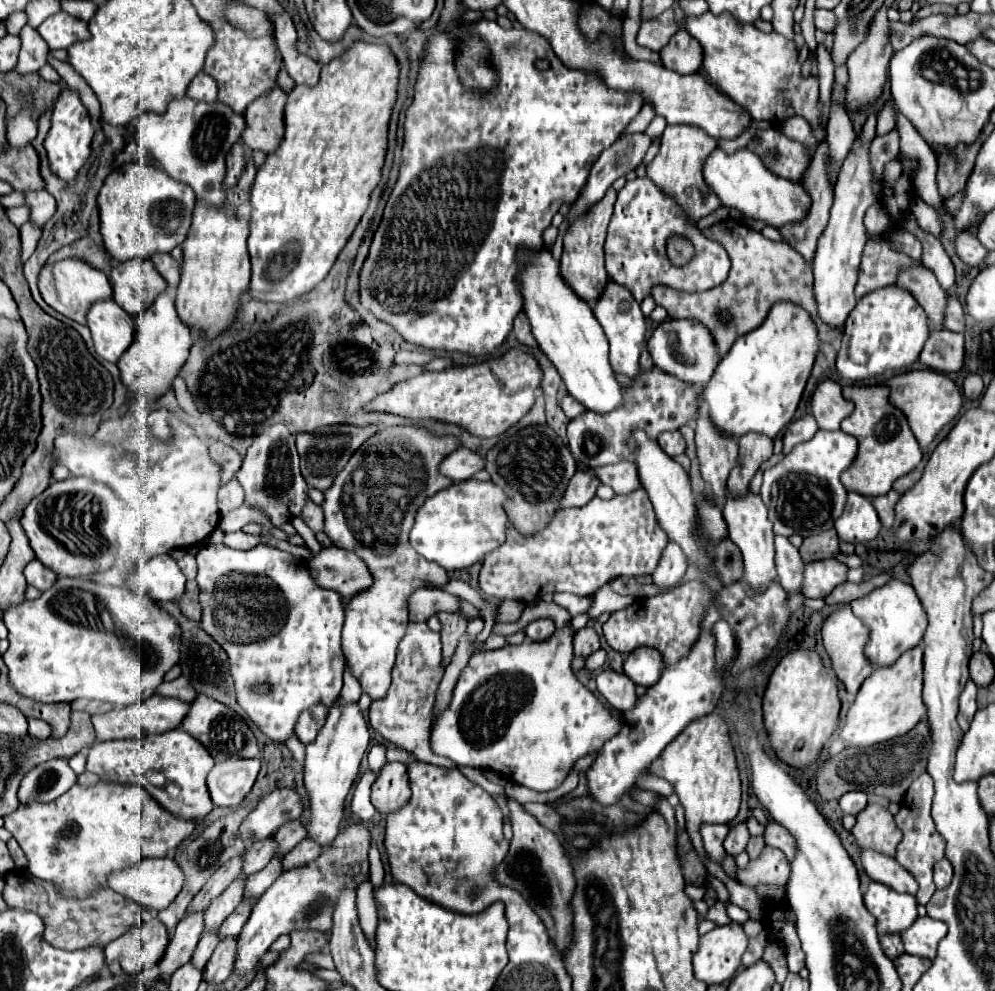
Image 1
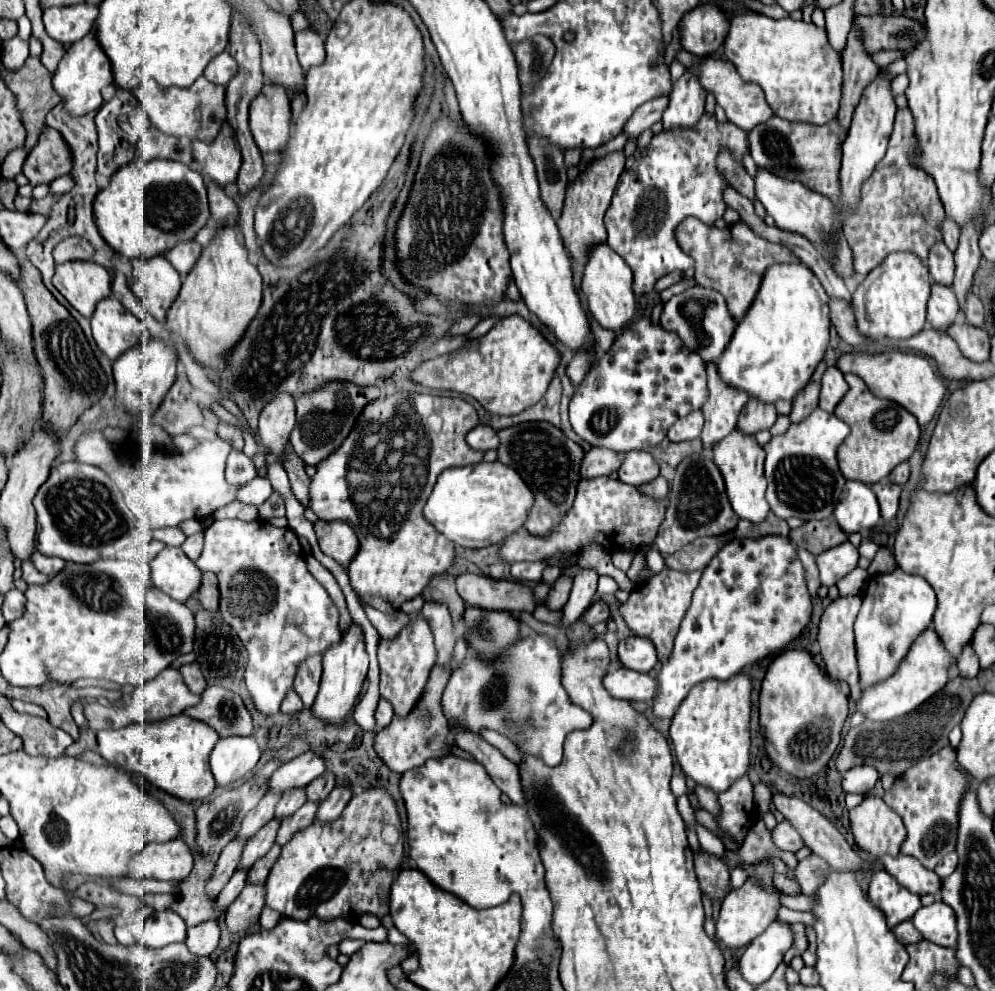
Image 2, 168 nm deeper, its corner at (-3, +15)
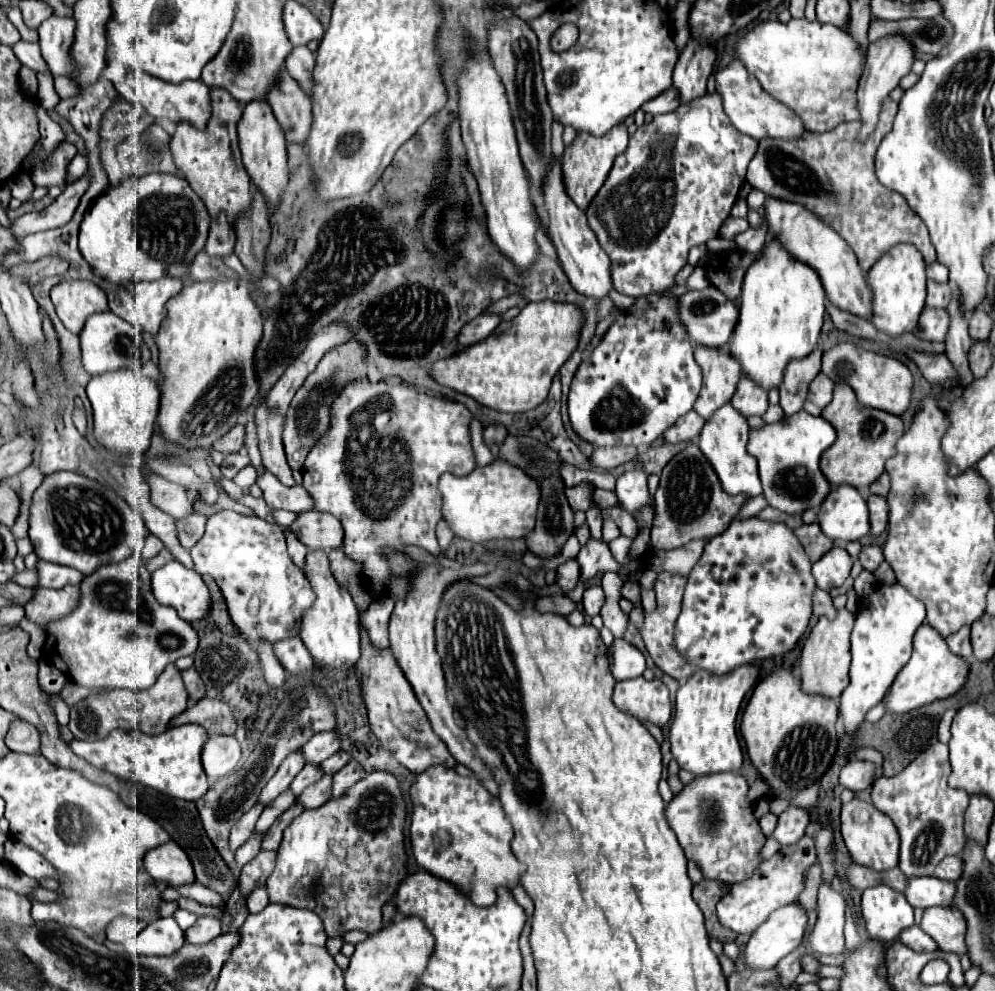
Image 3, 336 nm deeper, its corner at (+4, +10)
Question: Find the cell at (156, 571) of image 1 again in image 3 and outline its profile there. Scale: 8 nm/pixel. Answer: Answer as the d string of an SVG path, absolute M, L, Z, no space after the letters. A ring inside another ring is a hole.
M169 561L151 573L151 589L161 605L173 607L189 623L207 615L211 603L207 585L197 571L177 561Z

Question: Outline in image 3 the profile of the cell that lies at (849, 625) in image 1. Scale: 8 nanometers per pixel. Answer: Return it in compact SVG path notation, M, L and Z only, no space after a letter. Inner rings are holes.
M839 609L835 619L821 617L811 629L803 651L801 651L801 685L807 693L821 693L839 699L843 689L849 685L849 639L855 615L847 609Z

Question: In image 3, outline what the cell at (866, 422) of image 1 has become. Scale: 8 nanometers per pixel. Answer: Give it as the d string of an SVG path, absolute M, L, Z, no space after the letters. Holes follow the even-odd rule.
M847 383L835 385L833 401L823 409L821 415L837 429L835 445L831 445L831 449L827 449L827 453L821 457L823 475L827 475L833 487L869 487L885 471L885 461L897 453L895 443L905 433L901 417L861 405L855 397L855 391Z

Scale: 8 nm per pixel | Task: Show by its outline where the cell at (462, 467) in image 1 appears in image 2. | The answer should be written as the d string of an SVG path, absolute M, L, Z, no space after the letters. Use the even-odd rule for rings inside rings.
M480 424L474 430L470 430L468 436L466 436L466 442L468 442L470 448L482 450L482 452L486 452L490 448L498 448L498 444L500 444L498 432L492 426L486 426L486 424Z

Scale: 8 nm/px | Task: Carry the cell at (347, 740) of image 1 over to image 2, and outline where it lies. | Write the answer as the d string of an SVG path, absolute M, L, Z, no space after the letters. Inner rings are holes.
M352 622L348 630L342 632L338 644L332 644L322 654L322 680L316 702L312 706L314 716L330 724L342 724L346 714L350 714L358 702L362 684L366 680L366 672L368 672L368 652L364 644L364 634L362 628Z

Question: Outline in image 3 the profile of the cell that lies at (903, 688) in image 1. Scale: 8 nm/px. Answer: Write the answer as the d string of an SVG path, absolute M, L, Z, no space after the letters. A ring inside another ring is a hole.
M923 623L913 637L913 655L909 663L899 671L897 679L893 681L881 703L885 705L887 713L903 715L921 705L951 697L953 693L959 691L965 679L967 679L967 661L959 661L959 657L949 653L945 639L939 637L939 633L935 633L935 629L931 629L927 623Z

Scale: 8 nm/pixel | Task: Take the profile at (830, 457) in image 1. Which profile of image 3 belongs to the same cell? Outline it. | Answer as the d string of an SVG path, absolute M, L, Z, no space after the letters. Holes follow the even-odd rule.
M799 411L793 417L783 417L779 423L765 425L759 431L751 429L747 451L759 461L759 477L767 505L789 515L819 509L831 491L827 477L819 469L819 459L823 451L835 443L835 439L837 435L833 425L807 411Z

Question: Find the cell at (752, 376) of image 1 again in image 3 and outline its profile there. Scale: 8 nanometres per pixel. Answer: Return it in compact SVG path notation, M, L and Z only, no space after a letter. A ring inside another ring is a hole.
M767 241L751 269L741 293L739 321L729 339L729 355L741 363L741 373L765 391L779 389L791 359L803 359L817 347L825 315L825 297L819 277L801 261L795 261L777 241Z

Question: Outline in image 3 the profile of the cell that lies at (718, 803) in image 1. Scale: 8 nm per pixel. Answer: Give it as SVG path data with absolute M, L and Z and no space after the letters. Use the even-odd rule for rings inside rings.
M741 665L727 677L711 677L711 673L693 673L677 691L675 717L669 729L669 743L673 759L681 769L695 777L739 771L743 765L743 751L737 737L737 713L741 701L755 683L759 669L755 665Z

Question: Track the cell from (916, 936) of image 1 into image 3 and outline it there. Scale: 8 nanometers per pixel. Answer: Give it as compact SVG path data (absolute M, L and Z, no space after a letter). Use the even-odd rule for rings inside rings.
M929 907L923 913L919 927L937 943L941 951L965 955L965 925L963 915L955 907Z

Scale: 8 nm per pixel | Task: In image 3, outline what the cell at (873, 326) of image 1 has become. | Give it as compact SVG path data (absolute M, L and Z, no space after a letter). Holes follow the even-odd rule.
M899 243L891 247L867 273L867 287L873 293L871 323L875 329L891 337L899 337L915 329L919 313L925 307L925 261L913 245Z

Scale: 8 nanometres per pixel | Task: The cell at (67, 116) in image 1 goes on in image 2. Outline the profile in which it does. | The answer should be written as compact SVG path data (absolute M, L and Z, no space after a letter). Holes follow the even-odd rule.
M90 30L82 40L74 42L66 50L66 54L62 56L58 70L52 78L56 92L64 98L66 110L72 116L82 116L86 112L100 108L102 88L110 86L112 82L114 82L114 76L112 76L112 68L110 68L110 60L106 60L106 54L102 52L102 48L98 48L98 42L94 40L94 30Z

